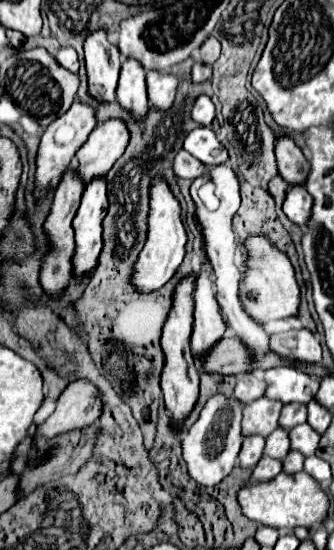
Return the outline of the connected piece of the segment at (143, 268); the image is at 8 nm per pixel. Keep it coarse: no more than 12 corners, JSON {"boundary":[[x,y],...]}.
{"boundary":[[156,177],[146,245],[134,265],[142,293],[184,259],[180,203]]}

